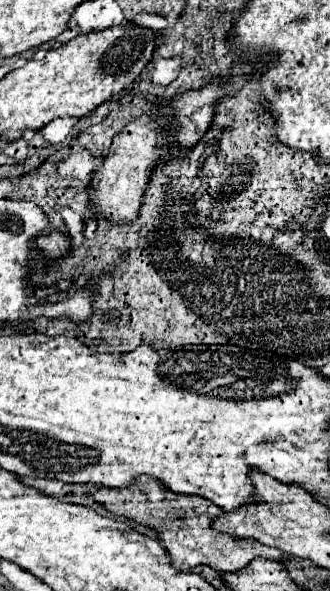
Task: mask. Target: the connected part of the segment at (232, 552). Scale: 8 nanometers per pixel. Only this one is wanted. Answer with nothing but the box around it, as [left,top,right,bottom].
[92,478,280,572]

